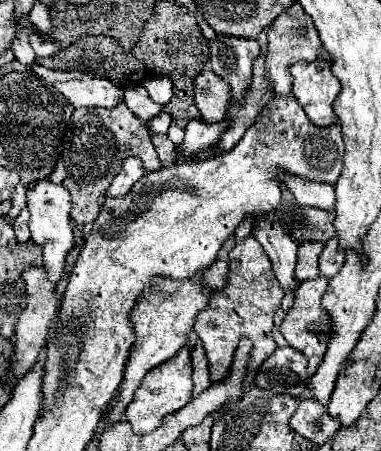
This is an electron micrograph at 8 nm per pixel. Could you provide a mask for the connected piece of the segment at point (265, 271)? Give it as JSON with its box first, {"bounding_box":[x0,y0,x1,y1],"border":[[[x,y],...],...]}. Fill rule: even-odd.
{"bounding_box":[194,235,284,381],"border":[[[252,235],[240,241],[230,251],[230,277],[224,289],[212,293],[208,307],[198,313],[194,323],[194,331],[202,339],[206,357],[210,361],[212,381],[220,381],[228,373],[234,351],[242,337],[248,337],[252,341],[252,371],[256,371],[262,365],[262,361],[274,353],[276,343],[272,339],[272,317],[274,311],[280,307],[282,297],[284,289],[276,281],[272,263],[268,261],[268,255],[260,247],[260,243]]]}

